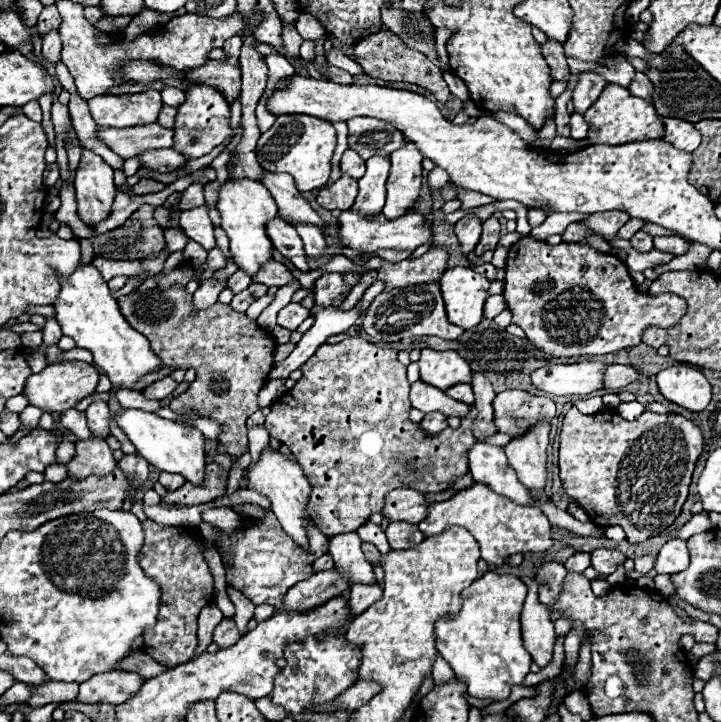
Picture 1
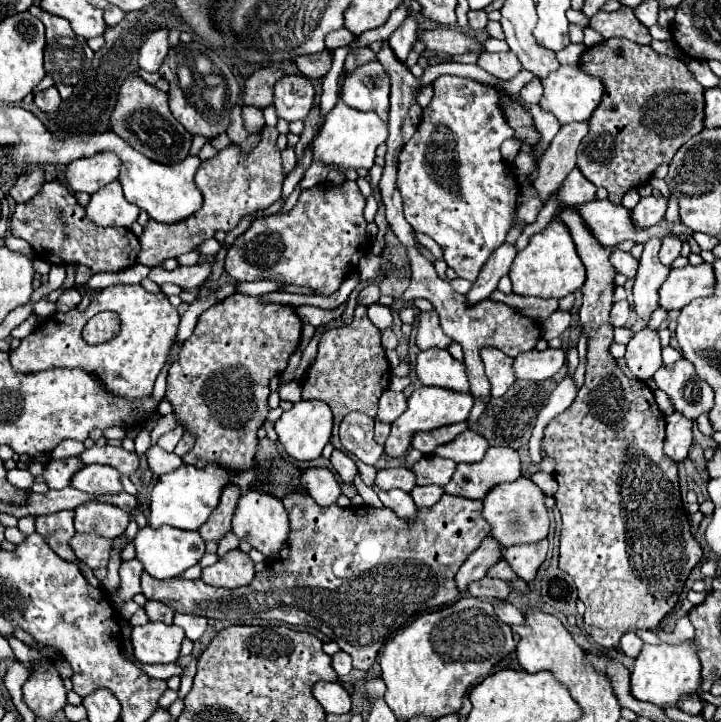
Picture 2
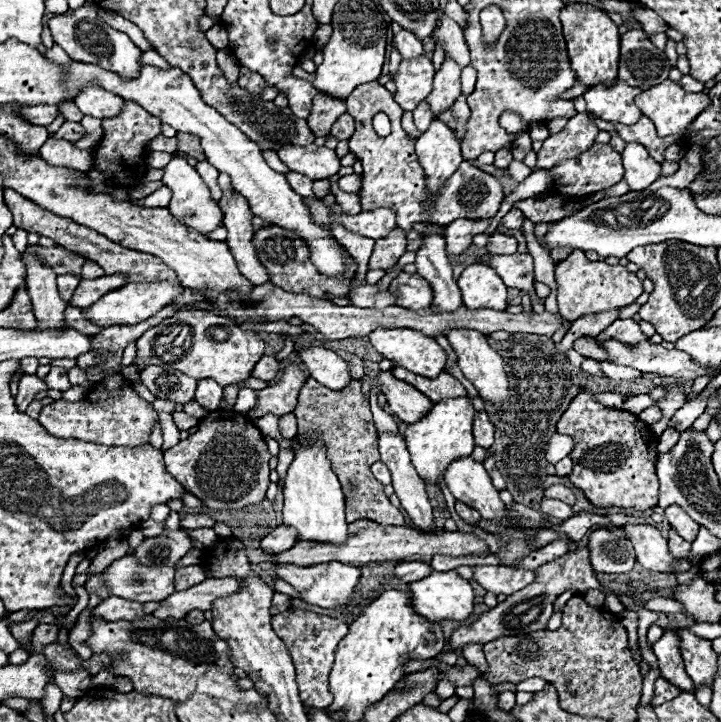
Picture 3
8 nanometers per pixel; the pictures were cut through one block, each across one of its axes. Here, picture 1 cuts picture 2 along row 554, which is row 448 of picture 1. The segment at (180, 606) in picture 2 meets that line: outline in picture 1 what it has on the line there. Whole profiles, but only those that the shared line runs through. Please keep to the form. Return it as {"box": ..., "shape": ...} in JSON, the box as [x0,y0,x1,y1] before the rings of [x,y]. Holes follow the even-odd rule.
{"box":[266,338,476,536],"shape":[[[346,338],[338,344],[322,344],[302,366],[302,372],[304,376],[296,386],[272,404],[272,412],[266,416],[266,430],[280,444],[288,446],[304,468],[312,484],[308,512],[326,536],[358,530],[374,512],[382,510],[382,500],[390,490],[414,488],[418,492],[442,492],[458,476],[468,472],[466,454],[476,442],[470,430],[476,408],[470,408],[456,430],[444,428],[436,436],[420,432],[420,426],[408,418],[408,408],[404,408],[408,406],[410,382],[406,380],[406,366],[398,362],[394,350],[378,348],[362,338]]]}

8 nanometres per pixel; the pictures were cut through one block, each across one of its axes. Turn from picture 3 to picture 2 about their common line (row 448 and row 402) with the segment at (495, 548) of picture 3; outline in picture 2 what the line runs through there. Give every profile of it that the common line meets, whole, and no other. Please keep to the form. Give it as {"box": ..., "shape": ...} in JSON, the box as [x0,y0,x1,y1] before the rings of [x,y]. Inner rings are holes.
{"box":[384,386,474,458],"shape":[[[420,386],[418,390],[414,390],[414,394],[408,398],[408,410],[392,422],[392,432],[384,444],[384,450],[388,456],[398,458],[404,456],[410,450],[412,438],[418,432],[430,432],[436,430],[440,426],[448,426],[448,424],[456,424],[456,422],[464,422],[470,414],[470,408],[474,404],[472,394],[458,394],[458,392],[446,392],[442,388],[432,388],[432,386]]]}

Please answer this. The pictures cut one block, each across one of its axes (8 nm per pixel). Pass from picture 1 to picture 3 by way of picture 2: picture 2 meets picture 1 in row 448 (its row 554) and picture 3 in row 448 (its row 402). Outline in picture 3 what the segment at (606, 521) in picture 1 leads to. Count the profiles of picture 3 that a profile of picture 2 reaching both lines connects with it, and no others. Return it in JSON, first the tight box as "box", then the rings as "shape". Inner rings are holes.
{"box":[556,392,658,512],"shape":[[[580,392],[556,424],[558,434],[572,436],[574,448],[570,458],[574,470],[570,482],[598,508],[634,508],[638,512],[658,506],[656,446],[658,436],[648,424],[640,424],[638,416],[626,410],[614,410],[592,400],[590,392]]]}

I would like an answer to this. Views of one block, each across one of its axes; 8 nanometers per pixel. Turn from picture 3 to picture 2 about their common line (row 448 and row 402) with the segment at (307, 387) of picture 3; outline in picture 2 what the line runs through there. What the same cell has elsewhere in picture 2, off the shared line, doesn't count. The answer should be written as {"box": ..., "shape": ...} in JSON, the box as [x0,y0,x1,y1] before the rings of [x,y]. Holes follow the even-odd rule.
{"box":[302,306,390,450],"shape":[[[358,306],[354,312],[354,322],[348,326],[326,330],[318,342],[316,362],[306,370],[302,378],[302,398],[304,400],[324,400],[336,420],[336,432],[332,432],[330,442],[334,448],[344,450],[338,438],[340,420],[348,412],[364,412],[376,416],[378,400],[382,392],[390,386],[390,362],[380,344],[380,330],[366,316],[366,308]]]}

